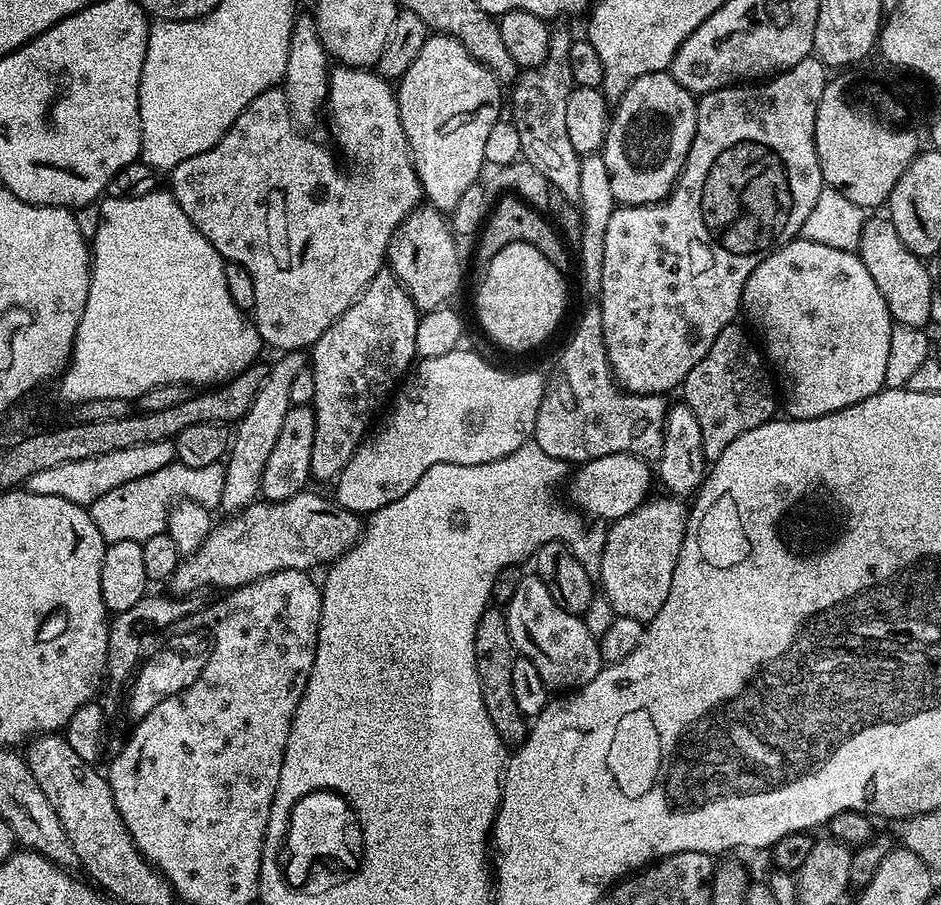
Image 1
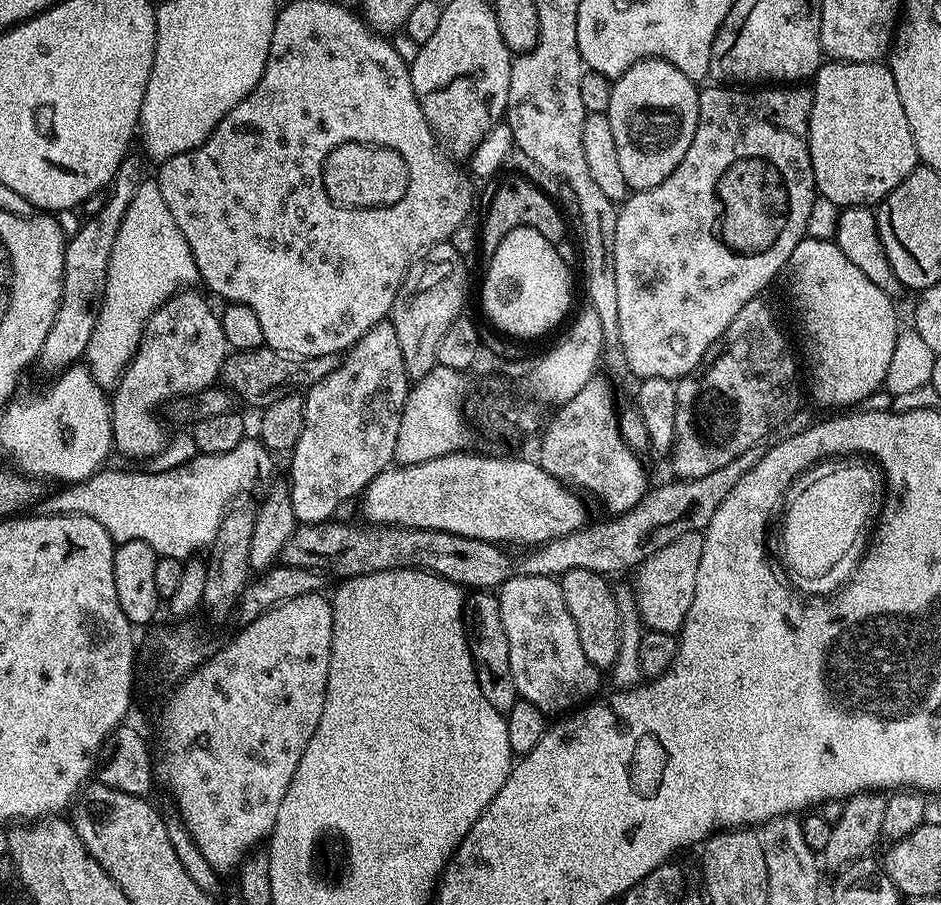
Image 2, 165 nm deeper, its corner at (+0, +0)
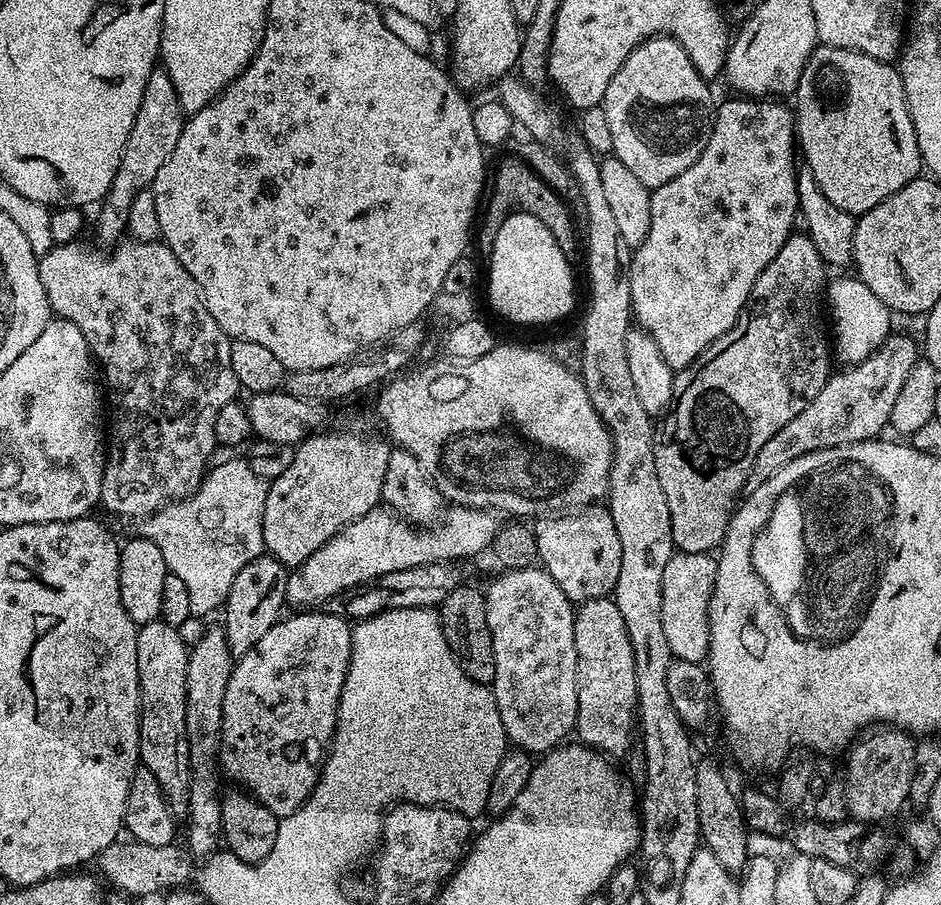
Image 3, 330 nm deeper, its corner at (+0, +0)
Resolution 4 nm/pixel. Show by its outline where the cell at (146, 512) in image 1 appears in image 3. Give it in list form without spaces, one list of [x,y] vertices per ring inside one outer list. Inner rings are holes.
[[[247,459],[224,460],[217,468],[212,466],[207,469],[195,492],[165,504],[151,516],[145,516],[139,521],[139,535],[154,542],[154,546],[162,550],[169,573],[175,579],[177,576],[181,586],[188,591],[188,608],[194,615],[206,616],[214,608],[223,609],[230,588],[234,586],[234,578],[238,578],[238,570],[259,559],[265,551],[264,511],[267,493],[268,484],[258,474],[254,474]]]

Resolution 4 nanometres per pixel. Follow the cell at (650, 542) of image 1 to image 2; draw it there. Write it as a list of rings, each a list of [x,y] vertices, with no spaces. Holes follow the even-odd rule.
[[[688,530],[680,535],[684,534],[685,536],[662,545],[656,553],[653,551],[634,572],[636,608],[640,611],[641,618],[648,623],[647,627],[653,632],[676,634],[679,633],[680,626],[684,623],[686,601],[691,597],[694,588],[694,578],[704,541],[699,531]]]

